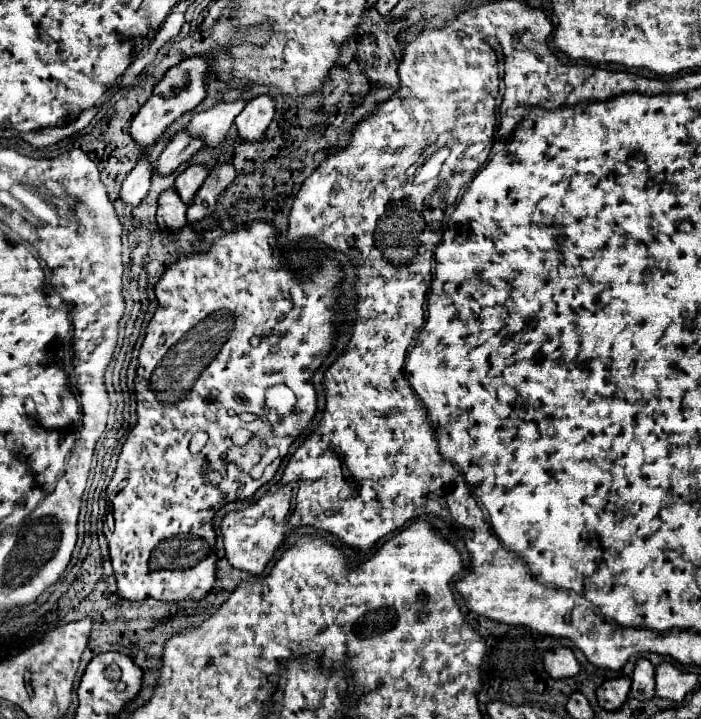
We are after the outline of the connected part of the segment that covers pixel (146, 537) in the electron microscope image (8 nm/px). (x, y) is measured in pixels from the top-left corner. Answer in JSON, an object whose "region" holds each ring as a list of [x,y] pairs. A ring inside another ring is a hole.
{"region":[[[265,220],[241,226],[237,232],[217,238],[205,254],[181,256],[163,272],[153,288],[157,308],[147,324],[135,374],[139,420],[128,433],[128,436],[131,434],[129,442],[119,454],[117,470],[113,474],[115,480],[111,482],[111,486],[121,486],[121,490],[111,501],[115,528],[107,534],[107,542],[119,596],[125,600],[203,600],[217,578],[217,552],[211,552],[217,538],[213,530],[215,514],[229,502],[251,498],[267,484],[287,456],[289,446],[309,428],[317,412],[317,392],[311,378],[331,352],[337,338],[337,326],[345,324],[345,316],[337,308],[337,286],[343,280],[343,272],[339,264],[321,260],[317,274],[294,277],[291,270],[279,266],[274,250],[269,250],[269,232],[273,232],[273,228],[269,228]],[[277,382],[293,388],[297,396],[291,418],[277,418],[273,412],[265,412],[263,416],[261,404],[265,388]],[[245,412],[253,414],[255,420],[243,422],[241,414]],[[239,428],[247,428],[255,434],[245,446],[235,446],[231,442],[231,434]],[[199,430],[209,434],[209,442],[199,456],[193,456],[189,452],[189,440]],[[271,446],[279,450],[279,456],[265,466],[263,476],[253,478],[251,470]],[[193,538],[205,540],[207,546],[193,544]]]}

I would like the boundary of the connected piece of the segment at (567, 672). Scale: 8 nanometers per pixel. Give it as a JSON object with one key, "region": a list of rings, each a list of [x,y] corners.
{"region":[[[555,648],[543,654],[543,666],[555,680],[575,676],[579,672],[579,664],[569,648]]]}

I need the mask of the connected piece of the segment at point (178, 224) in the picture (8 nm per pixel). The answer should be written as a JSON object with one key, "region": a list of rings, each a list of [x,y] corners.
{"region":[[[171,186],[159,196],[159,210],[157,210],[157,224],[161,228],[183,228],[187,224],[185,218],[187,204],[177,194],[177,188]]]}

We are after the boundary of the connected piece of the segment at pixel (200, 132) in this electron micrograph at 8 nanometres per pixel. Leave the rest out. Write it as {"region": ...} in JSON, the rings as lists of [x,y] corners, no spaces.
{"region":[[[229,100],[229,102],[217,102],[205,112],[199,112],[189,122],[187,130],[191,136],[201,136],[203,142],[211,148],[215,148],[219,142],[225,140],[229,126],[233,124],[235,116],[245,108],[247,100]]]}

